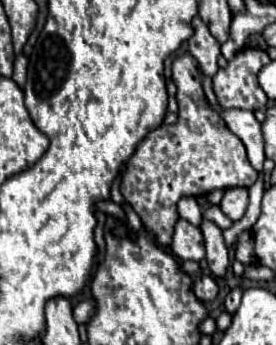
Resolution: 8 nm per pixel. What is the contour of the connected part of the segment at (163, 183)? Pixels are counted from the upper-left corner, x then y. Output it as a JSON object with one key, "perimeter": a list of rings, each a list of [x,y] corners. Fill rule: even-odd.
{"perimeter":[[[187,52],[173,62],[173,82],[177,86],[177,104],[179,104],[179,120],[173,126],[161,124],[153,130],[153,134],[147,134],[143,142],[135,148],[133,156],[129,158],[127,172],[121,182],[121,194],[123,198],[133,206],[133,210],[139,214],[143,226],[151,232],[155,242],[159,246],[169,246],[173,238],[173,228],[179,220],[177,214],[177,202],[181,196],[203,196],[211,190],[227,190],[227,188],[249,188],[257,180],[257,170],[249,164],[249,158],[245,154],[243,142],[231,134],[225,126],[225,122],[219,118],[219,114],[213,108],[207,106],[207,98],[203,94],[201,82],[199,82],[199,70],[195,58]]]}

